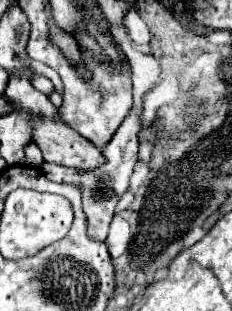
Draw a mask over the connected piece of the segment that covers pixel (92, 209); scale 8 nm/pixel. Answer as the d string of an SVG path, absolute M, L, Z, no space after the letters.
M132 108L130 114L120 124L120 128L116 130L116 134L112 136L112 140L108 142L106 150L104 150L104 156L106 156L108 162L102 168L94 170L94 172L80 172L80 170L74 170L74 168L60 166L60 164L52 164L52 162L44 162L42 164L42 172L46 174L48 180L52 180L52 182L68 182L68 184L82 186L82 208L84 208L84 214L88 218L88 234L94 240L106 240L108 224L110 224L110 220L114 216L114 208L116 208L118 200L122 198L122 194L128 190L134 164L138 162L140 130L142 130L140 112L136 112Z

